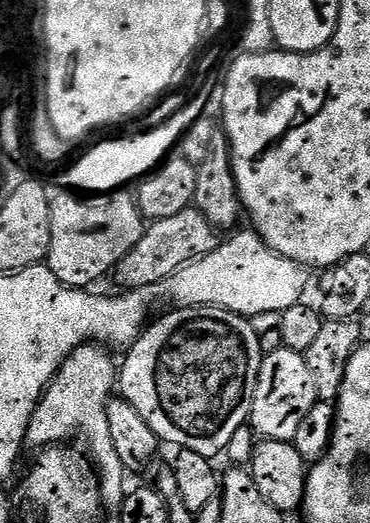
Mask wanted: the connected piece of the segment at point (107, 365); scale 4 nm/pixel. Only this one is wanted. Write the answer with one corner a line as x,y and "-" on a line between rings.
87,343
76,347
76,351
72,351
72,355
68,355
64,359
64,363
58,369
56,374
50,381
50,386
46,388
42,398
38,400
38,405
34,409
34,414
30,420
30,426
26,432
26,445
34,448
34,451
41,451
52,445
60,445
63,443
73,442
73,437
83,437
90,444
88,448
89,456
92,458
100,478
102,487
102,500
107,506
117,506
119,502
125,498
128,492
128,474
124,463
120,463
120,455
116,451
116,443
112,443
112,431
108,428
108,411
107,405
112,400
112,394
116,389
116,361
112,358
111,350
101,343

